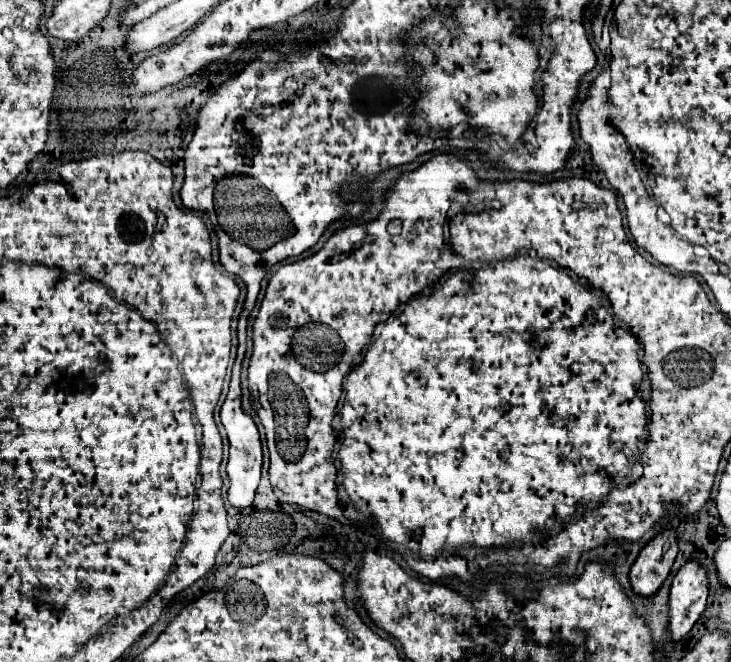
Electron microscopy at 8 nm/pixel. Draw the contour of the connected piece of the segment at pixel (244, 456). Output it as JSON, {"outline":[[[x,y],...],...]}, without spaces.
{"outline":[[[226,398],[220,410],[222,424],[226,428],[228,440],[230,440],[230,460],[226,466],[228,478],[230,478],[230,490],[228,490],[228,500],[234,508],[244,510],[252,504],[258,482],[260,482],[260,470],[262,470],[262,446],[260,446],[260,434],[254,424],[254,420],[242,410],[242,400],[230,400]]]}

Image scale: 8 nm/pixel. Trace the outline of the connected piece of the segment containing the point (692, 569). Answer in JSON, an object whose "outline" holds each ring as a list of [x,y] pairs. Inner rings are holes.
{"outline":[[[698,560],[682,564],[670,588],[670,624],[674,640],[684,638],[702,616],[708,598],[706,568]]]}

